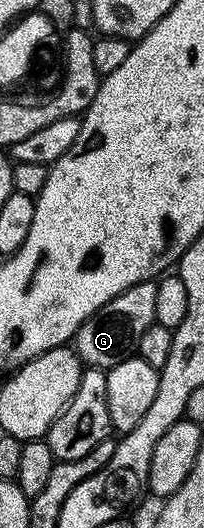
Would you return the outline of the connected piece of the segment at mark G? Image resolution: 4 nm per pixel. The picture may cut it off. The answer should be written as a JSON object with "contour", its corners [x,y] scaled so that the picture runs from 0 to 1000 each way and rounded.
{"contour":[[[676,530],[662,540],[608,544],[583,555],[559,557],[544,568],[505,576],[505,583],[461,587],[422,602],[397,604],[397,616],[373,619],[353,634],[348,655],[422,695],[525,705],[603,689],[603,682],[667,672],[701,629],[721,629],[721,621],[740,621],[740,614],[770,606],[765,551],[765,532]]]}

